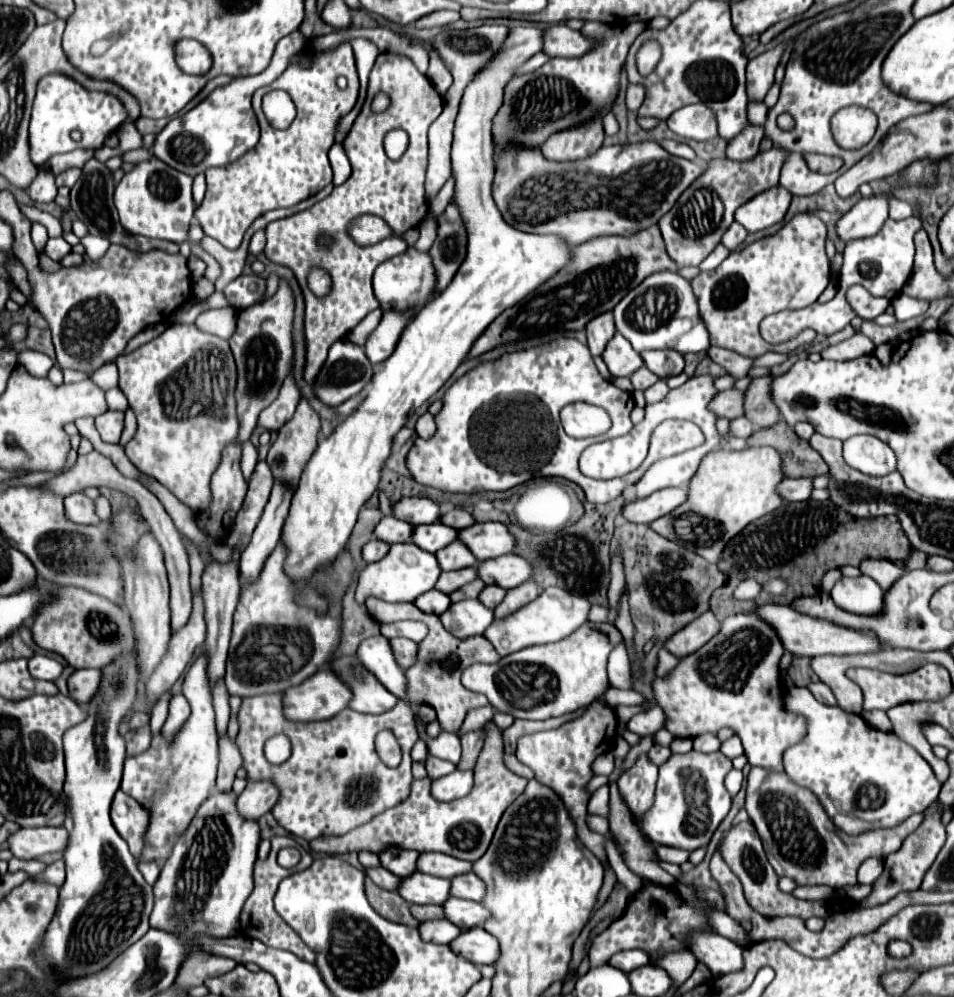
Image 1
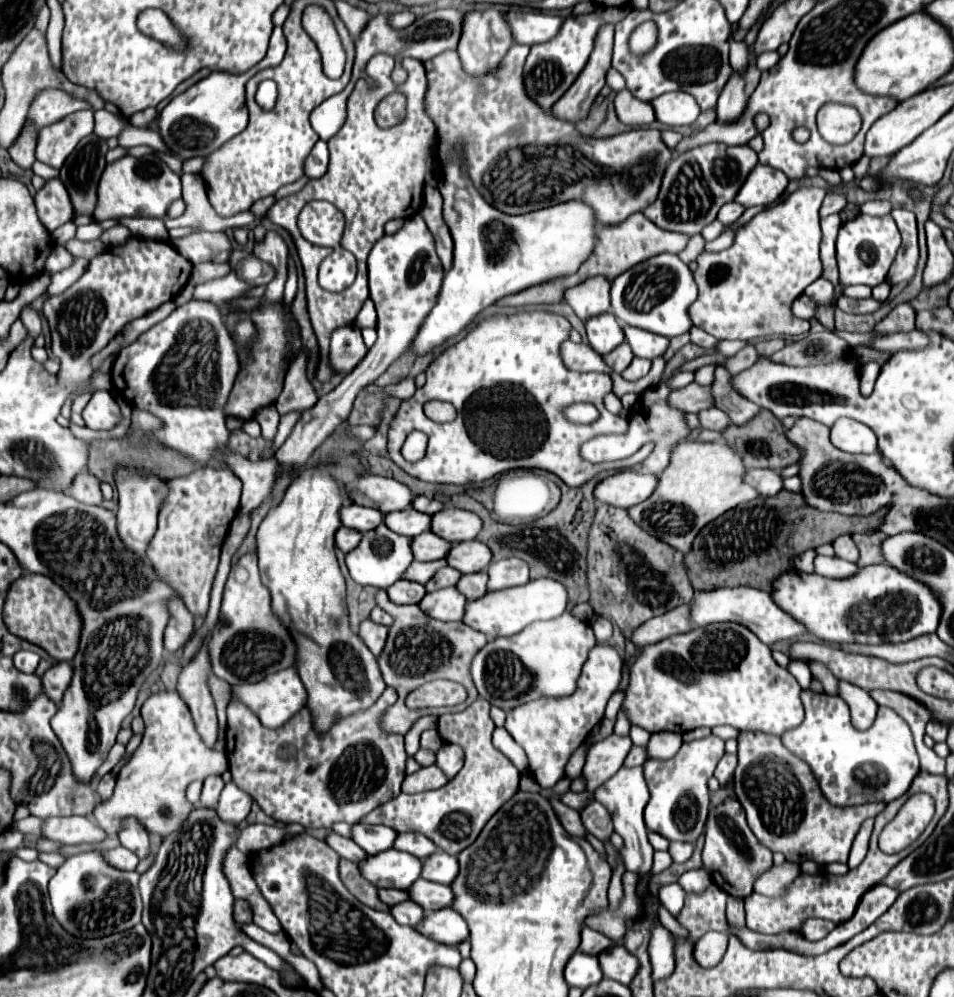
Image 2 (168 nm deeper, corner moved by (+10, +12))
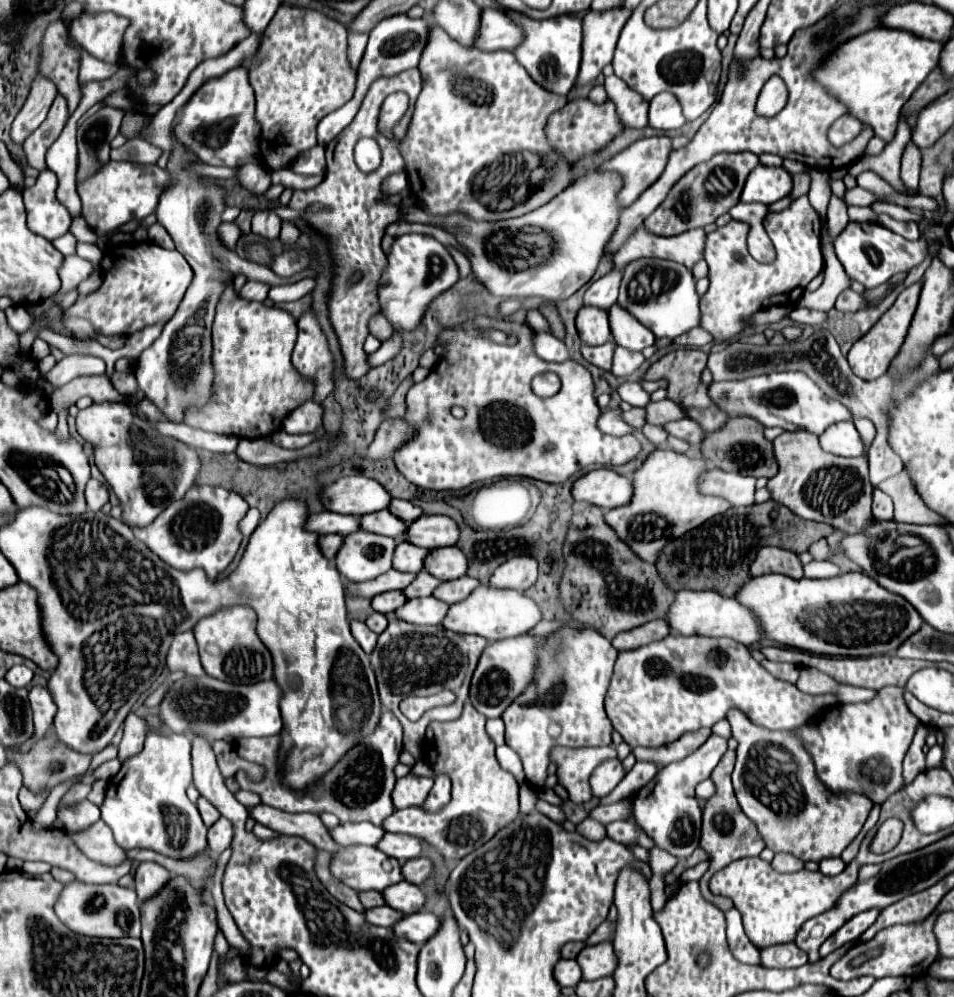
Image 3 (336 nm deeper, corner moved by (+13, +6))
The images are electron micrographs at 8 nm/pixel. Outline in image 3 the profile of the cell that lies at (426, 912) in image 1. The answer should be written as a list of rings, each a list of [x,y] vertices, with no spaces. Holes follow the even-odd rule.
[[[371,890],[371,892],[359,892],[359,900],[361,900],[361,904],[365,908],[373,908],[373,906],[383,906],[385,904],[383,896],[379,892],[375,892],[375,890]]]

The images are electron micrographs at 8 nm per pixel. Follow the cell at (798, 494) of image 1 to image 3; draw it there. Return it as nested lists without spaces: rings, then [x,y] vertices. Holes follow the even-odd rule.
[[[709,468],[703,474],[703,480],[699,480],[699,492],[709,496],[723,496],[731,506],[751,506],[755,494],[755,478]]]

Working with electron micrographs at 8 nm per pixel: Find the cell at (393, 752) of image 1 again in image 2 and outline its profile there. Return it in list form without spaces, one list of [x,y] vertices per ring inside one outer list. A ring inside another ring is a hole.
[[[378,590],[374,598],[376,598],[376,606],[380,606],[388,614],[392,614],[392,618],[394,618],[394,624],[390,626],[386,648],[380,654],[378,664],[380,664],[380,672],[382,672],[386,686],[392,686],[398,692],[398,702],[394,706],[390,706],[386,710],[386,714],[382,714],[382,718],[380,718],[382,730],[386,734],[406,734],[406,730],[410,730],[414,720],[420,718],[420,710],[410,710],[406,706],[406,696],[428,680],[444,678],[444,680],[462,684],[468,690],[468,700],[460,708],[470,706],[478,698],[478,692],[476,692],[474,682],[468,672],[470,660],[480,648],[486,646],[488,638],[482,632],[472,630],[464,622],[434,620],[434,618],[426,616],[416,604],[412,604],[412,606],[394,604],[394,602],[390,602],[386,590]]]

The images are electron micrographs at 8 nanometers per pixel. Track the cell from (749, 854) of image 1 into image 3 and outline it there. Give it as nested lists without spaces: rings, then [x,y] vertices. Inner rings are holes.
[[[727,750],[721,758],[721,762],[715,766],[711,780],[715,784],[715,794],[707,800],[705,808],[703,808],[703,828],[701,828],[701,848],[709,854],[711,858],[711,866],[705,872],[705,876],[699,880],[701,882],[701,894],[705,900],[709,900],[711,904],[715,904],[719,910],[727,912],[731,908],[731,900],[723,898],[723,896],[715,896],[709,890],[709,880],[715,872],[719,872],[721,868],[729,866],[731,862],[745,858],[745,856],[759,856],[761,850],[765,848],[763,838],[759,838],[759,832],[755,828],[755,822],[751,822],[743,810],[737,804],[733,786],[731,786],[731,772],[733,772],[733,764],[735,764],[735,752]]]

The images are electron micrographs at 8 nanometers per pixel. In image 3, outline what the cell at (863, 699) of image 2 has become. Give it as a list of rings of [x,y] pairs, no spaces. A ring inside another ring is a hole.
[[[667,636],[659,642],[651,642],[643,648],[621,652],[609,692],[605,696],[605,712],[613,728],[623,736],[623,740],[635,746],[659,748],[675,742],[689,730],[699,730],[703,726],[713,726],[727,716],[729,708],[743,710],[755,724],[769,730],[791,730],[803,726],[819,708],[833,706],[835,696],[809,696],[795,688],[795,684],[773,678],[759,662],[755,662],[747,646],[729,638],[703,638],[703,636]]]

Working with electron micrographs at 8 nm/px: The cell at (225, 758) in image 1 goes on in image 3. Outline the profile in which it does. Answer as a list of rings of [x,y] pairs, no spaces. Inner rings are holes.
[[[199,798],[199,800],[197,800],[197,810],[201,812],[201,818],[203,818],[203,822],[205,822],[207,828],[213,826],[213,824],[219,820],[219,812],[217,812],[217,808],[211,806],[205,798]]]

